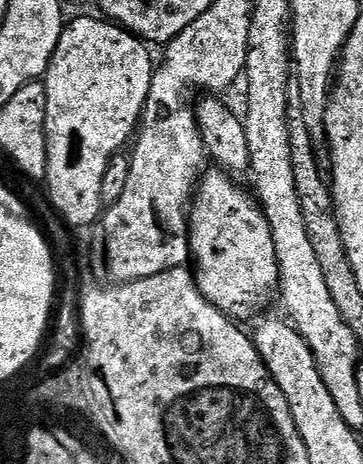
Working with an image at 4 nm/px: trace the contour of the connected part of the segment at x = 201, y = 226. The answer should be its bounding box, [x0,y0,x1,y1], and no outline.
[190,170,280,318]

